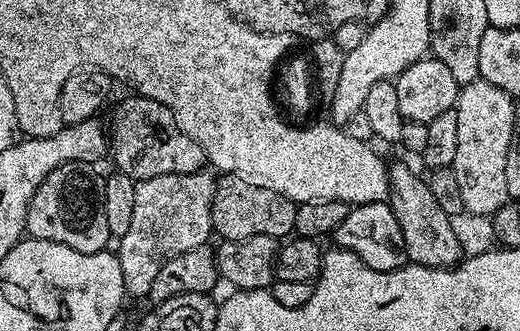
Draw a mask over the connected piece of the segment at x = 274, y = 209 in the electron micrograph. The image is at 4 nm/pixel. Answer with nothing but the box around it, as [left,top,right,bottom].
[213,174,297,240]

